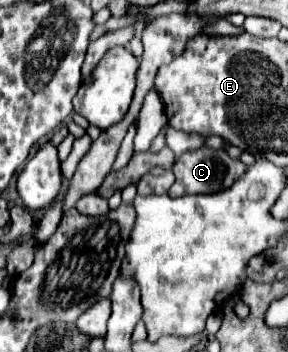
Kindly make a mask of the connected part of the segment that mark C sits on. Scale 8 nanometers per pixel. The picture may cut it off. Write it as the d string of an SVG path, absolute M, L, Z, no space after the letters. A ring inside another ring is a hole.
M202 146L194 152L186 152L180 158L176 158L174 164L174 176L176 182L170 188L170 196L184 196L184 194L212 194L222 188L230 188L242 174L246 174L248 166L242 160L232 160L224 150L212 150L208 146Z

